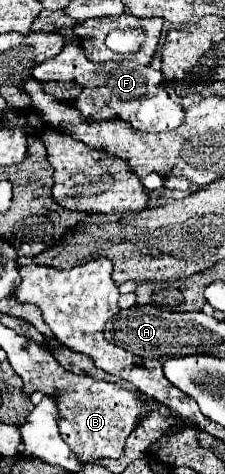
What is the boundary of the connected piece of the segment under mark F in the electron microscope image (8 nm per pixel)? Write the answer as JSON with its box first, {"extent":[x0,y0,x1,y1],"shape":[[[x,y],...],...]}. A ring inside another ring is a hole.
{"extent":[32,37,184,133],"shape":[[[66,37],[64,49],[56,57],[36,65],[32,75],[36,81],[78,83],[82,87],[82,93],[74,101],[70,101],[76,109],[80,109],[84,115],[90,115],[98,113],[98,109],[102,107],[110,107],[122,121],[142,133],[170,131],[184,121],[182,105],[176,105],[166,93],[166,89],[160,85],[160,71],[152,69],[150,65],[140,65],[136,61],[106,61],[102,65],[90,63],[78,39]]]}

